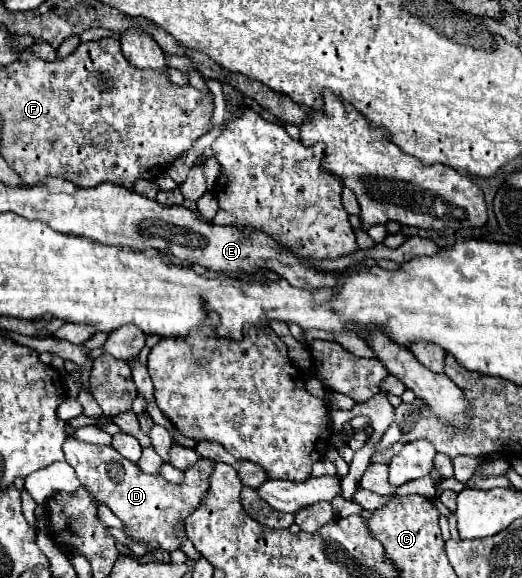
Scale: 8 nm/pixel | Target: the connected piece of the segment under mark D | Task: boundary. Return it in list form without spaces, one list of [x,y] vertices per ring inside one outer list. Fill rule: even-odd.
[[[69,436],[63,444],[65,462],[73,466],[81,486],[85,486],[97,502],[103,502],[125,524],[125,534],[133,542],[155,542],[159,548],[173,552],[181,546],[179,532],[185,532],[185,518],[195,512],[207,490],[215,462],[199,458],[191,468],[183,470],[181,484],[167,482],[163,476],[145,474],[137,464],[127,462],[113,446],[83,444]]]

